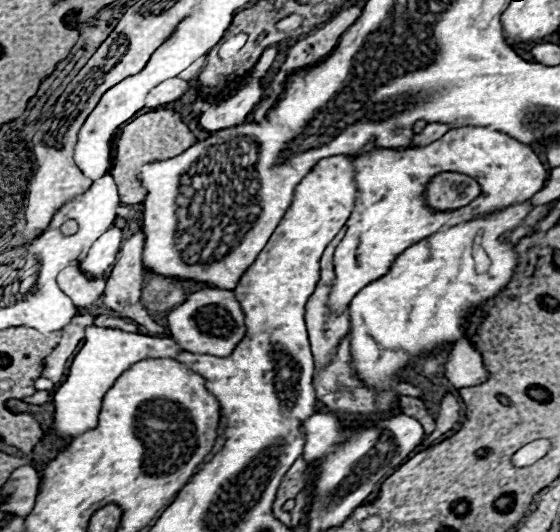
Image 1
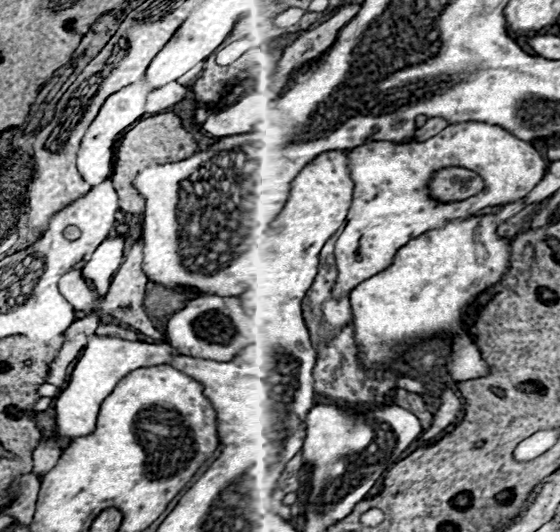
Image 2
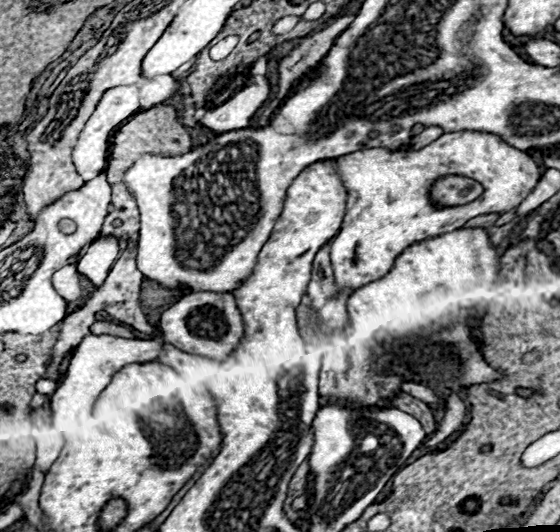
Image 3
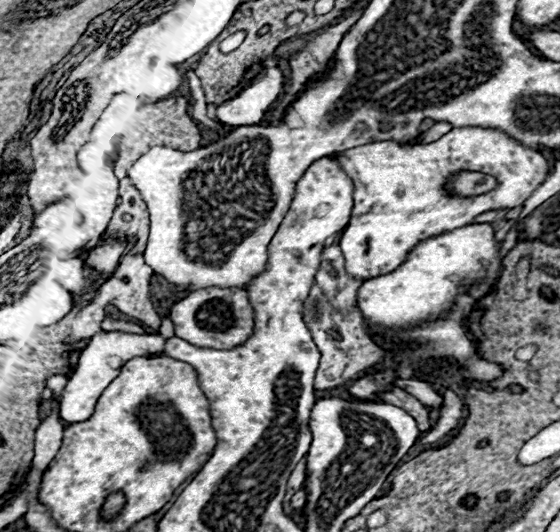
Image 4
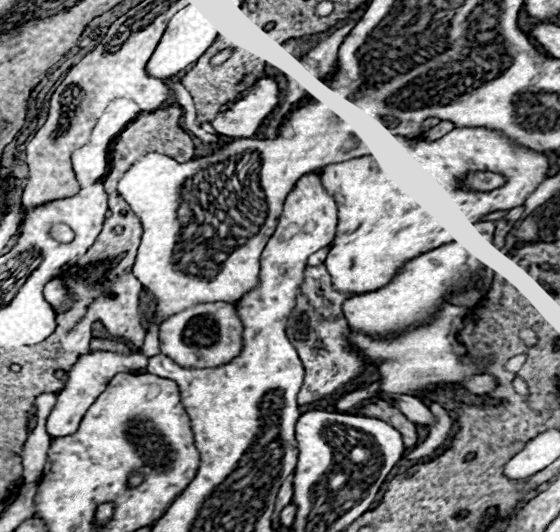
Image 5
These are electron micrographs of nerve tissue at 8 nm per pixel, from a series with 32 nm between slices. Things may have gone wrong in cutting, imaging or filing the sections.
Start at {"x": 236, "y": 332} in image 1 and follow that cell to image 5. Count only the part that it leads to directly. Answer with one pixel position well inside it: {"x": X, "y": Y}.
{"x": 205, "y": 336}

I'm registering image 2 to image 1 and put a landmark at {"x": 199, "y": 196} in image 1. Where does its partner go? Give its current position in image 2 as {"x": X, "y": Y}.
{"x": 200, "y": 202}

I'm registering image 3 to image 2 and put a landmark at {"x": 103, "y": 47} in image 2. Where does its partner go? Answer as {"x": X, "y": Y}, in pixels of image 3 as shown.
{"x": 97, "y": 42}

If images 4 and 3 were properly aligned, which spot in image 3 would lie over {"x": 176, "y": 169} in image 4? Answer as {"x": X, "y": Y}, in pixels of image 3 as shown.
{"x": 168, "y": 175}

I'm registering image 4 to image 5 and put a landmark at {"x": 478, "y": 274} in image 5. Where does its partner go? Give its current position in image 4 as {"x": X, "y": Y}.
{"x": 487, "y": 262}

